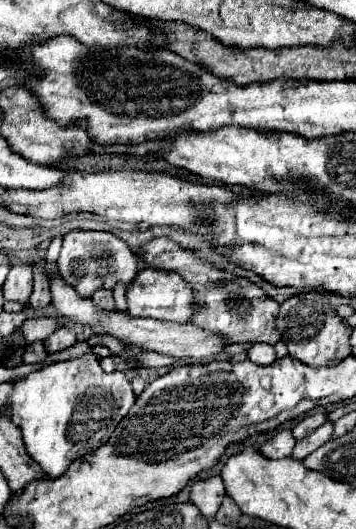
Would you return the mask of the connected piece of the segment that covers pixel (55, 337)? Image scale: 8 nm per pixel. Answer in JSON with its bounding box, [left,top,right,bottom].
[45,326,77,352]

